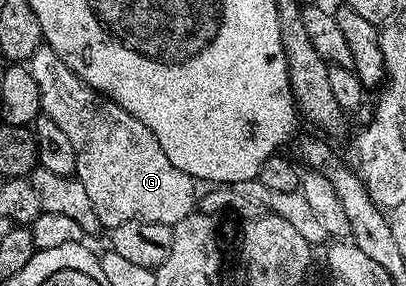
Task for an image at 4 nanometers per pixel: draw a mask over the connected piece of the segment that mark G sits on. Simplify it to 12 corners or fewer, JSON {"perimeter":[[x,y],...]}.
{"perimeter":[[50,48],[30,68],[96,220],[173,226],[197,182]]}

